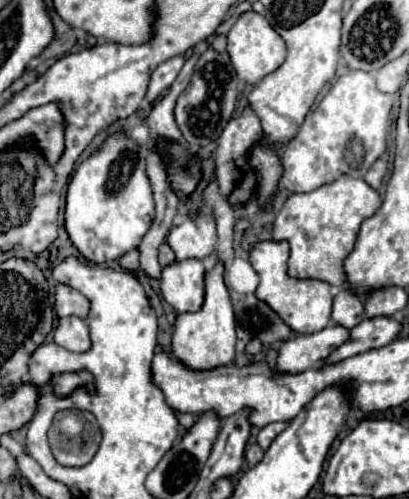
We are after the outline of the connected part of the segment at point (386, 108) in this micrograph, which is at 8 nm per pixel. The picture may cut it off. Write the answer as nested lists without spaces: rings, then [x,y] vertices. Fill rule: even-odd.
[[[350,71],[348,75],[338,77],[316,111],[306,117],[298,137],[282,153],[284,175],[280,179],[280,187],[286,187],[292,193],[306,193],[332,183],[340,175],[364,177],[386,149],[392,105],[392,95],[380,93],[370,73]]]

